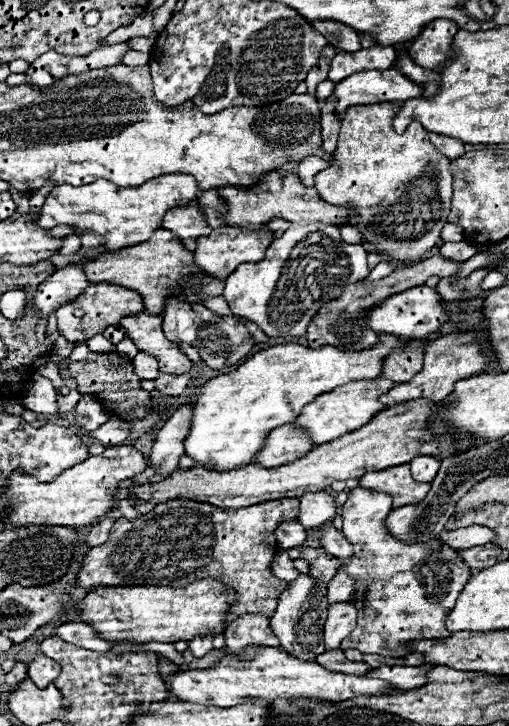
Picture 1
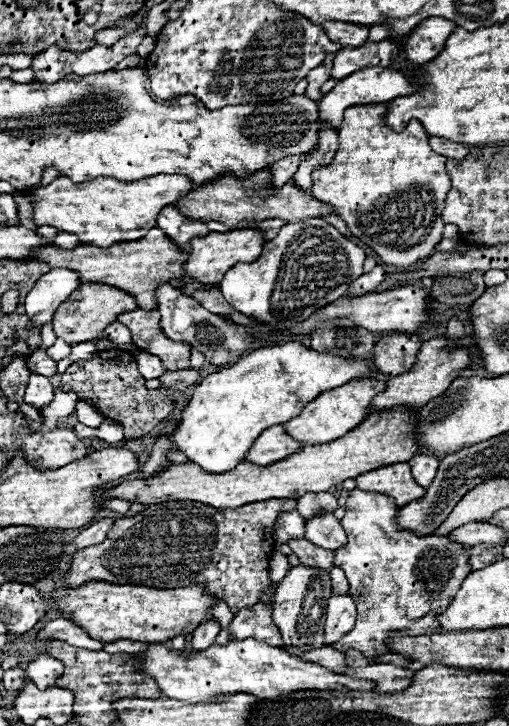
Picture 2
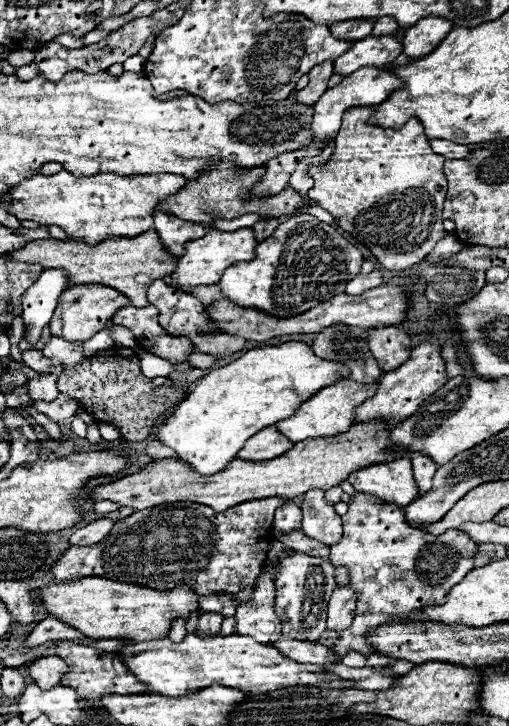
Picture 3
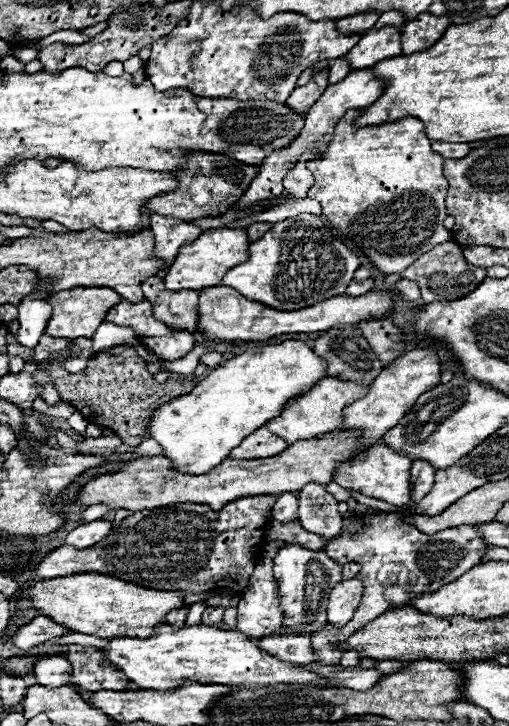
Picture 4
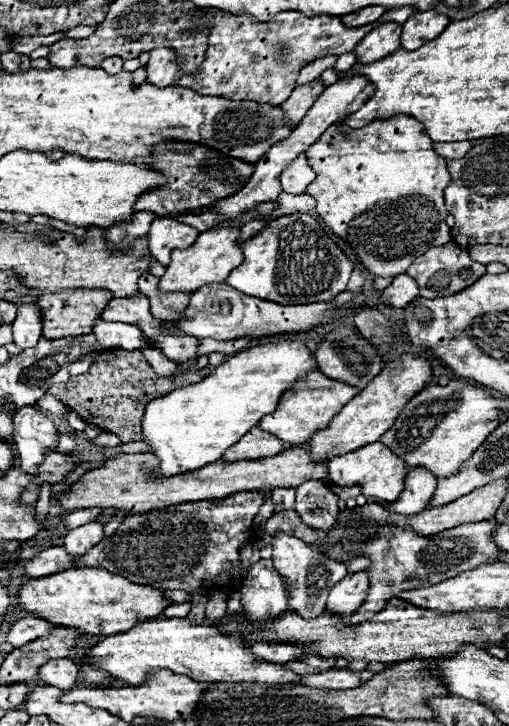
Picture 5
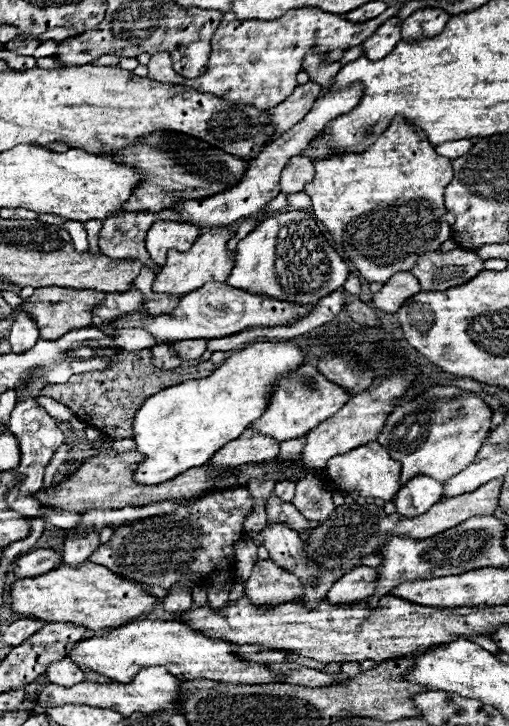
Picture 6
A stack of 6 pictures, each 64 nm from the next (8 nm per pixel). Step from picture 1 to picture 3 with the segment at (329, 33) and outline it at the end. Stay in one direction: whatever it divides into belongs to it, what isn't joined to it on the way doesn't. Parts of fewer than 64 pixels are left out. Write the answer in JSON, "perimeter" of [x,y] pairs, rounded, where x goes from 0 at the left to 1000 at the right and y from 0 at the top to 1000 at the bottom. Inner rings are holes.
{"perimeter":[[[680,28],[680,30],[660,30],[648,33],[648,41],[660,52],[668,55],[688,55],[688,58],[703,58],[719,50],[731,47],[739,28]]]}

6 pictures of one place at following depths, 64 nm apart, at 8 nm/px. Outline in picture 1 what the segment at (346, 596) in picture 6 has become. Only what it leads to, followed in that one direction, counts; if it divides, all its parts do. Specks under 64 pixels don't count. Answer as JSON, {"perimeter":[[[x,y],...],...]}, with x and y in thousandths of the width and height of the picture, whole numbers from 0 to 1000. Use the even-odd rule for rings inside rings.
{"perimeter":[[[656,829],[644,837],[644,854],[637,860],[640,895],[668,893],[668,882],[699,865],[699,837],[692,829]]]}

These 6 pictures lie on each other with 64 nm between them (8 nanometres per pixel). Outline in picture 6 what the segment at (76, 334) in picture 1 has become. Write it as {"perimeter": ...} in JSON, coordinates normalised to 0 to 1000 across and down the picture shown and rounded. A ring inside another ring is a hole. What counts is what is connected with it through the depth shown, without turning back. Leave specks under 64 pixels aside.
{"perimeter":[[[94,394],[94,397],[71,397],[59,410],[51,410],[35,424],[47,427],[79,455],[83,468],[106,468],[126,463],[130,457],[145,452],[173,452],[181,446],[181,424],[204,413],[204,402],[193,399],[157,399],[157,397],[118,397],[118,394]]]}

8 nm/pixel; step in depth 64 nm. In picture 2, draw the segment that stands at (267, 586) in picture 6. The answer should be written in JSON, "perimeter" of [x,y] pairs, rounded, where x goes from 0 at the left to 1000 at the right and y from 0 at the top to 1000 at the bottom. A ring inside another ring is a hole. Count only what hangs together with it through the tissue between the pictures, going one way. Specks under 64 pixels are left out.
{"perimeter":[[[507,829],[495,837],[475,837],[452,857],[452,882],[499,879],[534,890],[554,890],[550,868],[534,854],[534,832]]]}

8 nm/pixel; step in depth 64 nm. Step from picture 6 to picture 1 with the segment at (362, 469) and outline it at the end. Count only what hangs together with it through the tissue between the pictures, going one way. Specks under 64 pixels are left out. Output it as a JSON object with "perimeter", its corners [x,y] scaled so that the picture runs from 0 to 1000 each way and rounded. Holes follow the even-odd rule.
{"perimeter":[[[786,639],[762,647],[723,650],[707,658],[707,669],[739,678],[758,678],[774,686],[774,700],[821,694],[845,675],[845,667],[825,667],[806,656],[806,642]]]}

